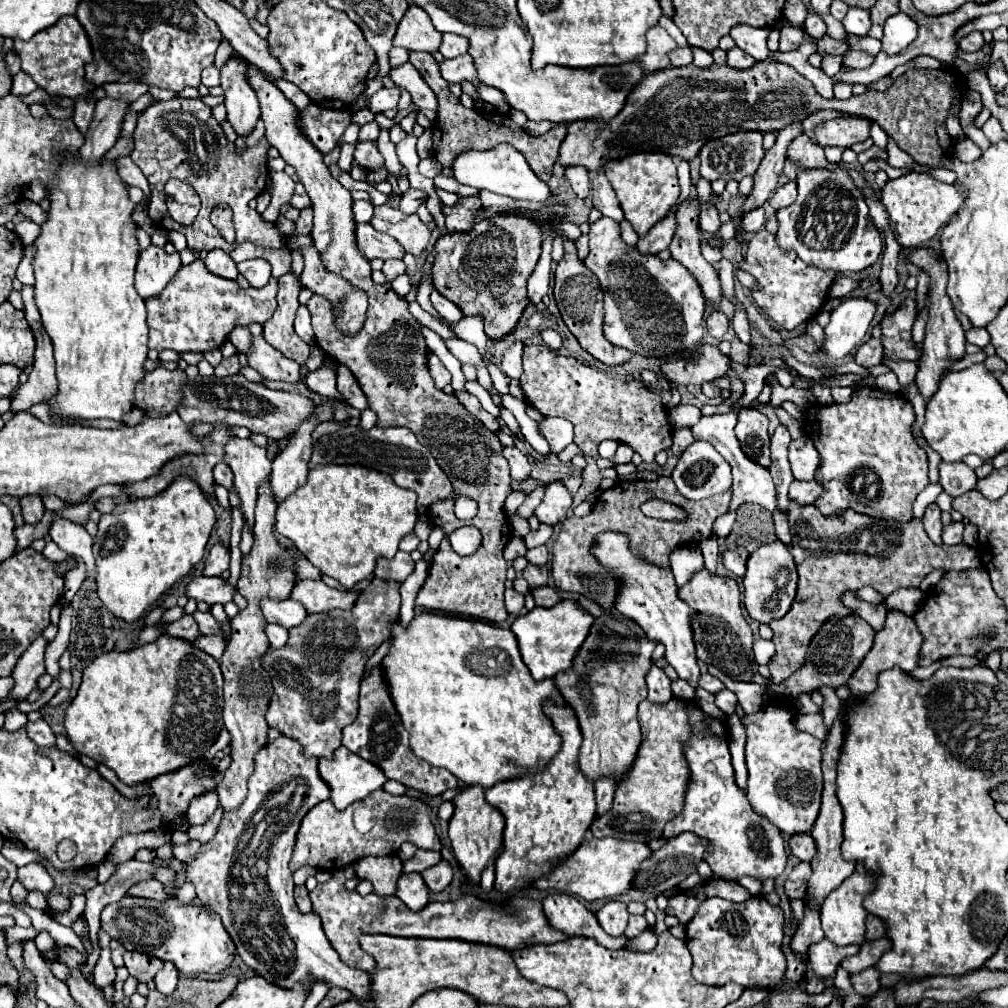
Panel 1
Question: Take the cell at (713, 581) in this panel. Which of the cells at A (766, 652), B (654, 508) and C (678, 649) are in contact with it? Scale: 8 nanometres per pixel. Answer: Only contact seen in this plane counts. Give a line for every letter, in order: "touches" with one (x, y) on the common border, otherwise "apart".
A: touches (753, 653)
B: apart
C: touches (689, 620)

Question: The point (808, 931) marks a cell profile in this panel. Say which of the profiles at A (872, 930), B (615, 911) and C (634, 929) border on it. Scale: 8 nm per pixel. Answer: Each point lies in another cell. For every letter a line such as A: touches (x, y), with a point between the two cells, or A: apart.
A: apart
B: apart
C: apart

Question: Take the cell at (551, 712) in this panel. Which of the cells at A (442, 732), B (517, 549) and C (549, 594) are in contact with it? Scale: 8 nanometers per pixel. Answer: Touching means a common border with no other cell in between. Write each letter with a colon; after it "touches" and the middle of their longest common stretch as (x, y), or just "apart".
A: touches (554, 754)
B: apart
C: apart

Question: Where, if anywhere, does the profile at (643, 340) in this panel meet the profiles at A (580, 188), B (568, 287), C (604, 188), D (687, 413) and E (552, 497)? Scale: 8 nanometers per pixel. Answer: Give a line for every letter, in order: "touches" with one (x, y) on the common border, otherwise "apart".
A: apart
B: touches (603, 311)
C: touches (611, 218)
D: apart
E: apart

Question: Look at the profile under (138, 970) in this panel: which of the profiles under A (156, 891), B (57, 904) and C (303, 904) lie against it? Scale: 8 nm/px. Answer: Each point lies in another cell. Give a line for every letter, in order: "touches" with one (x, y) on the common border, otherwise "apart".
A: apart
B: apart
C: apart

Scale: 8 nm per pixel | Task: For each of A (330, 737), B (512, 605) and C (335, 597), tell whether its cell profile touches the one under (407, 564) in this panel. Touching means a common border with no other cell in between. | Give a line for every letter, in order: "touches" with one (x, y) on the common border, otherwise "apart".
A: touches (388, 579)
B: apart
C: apart

